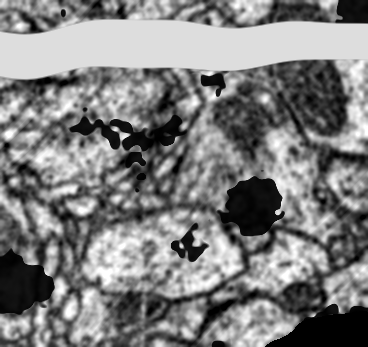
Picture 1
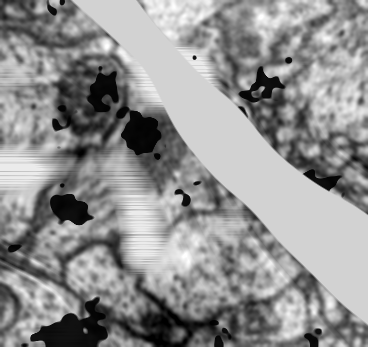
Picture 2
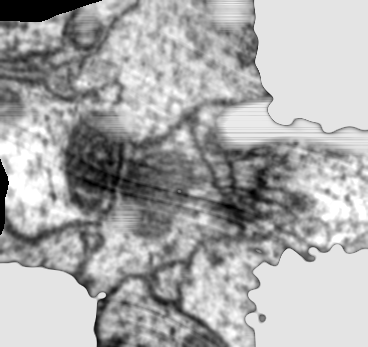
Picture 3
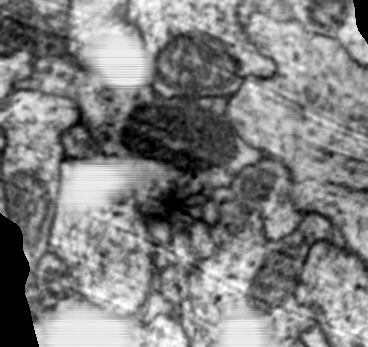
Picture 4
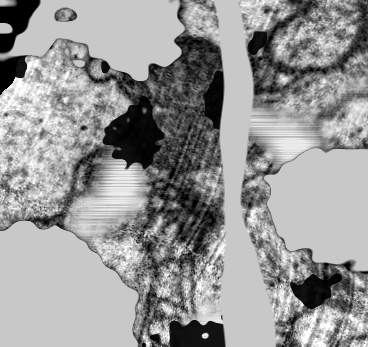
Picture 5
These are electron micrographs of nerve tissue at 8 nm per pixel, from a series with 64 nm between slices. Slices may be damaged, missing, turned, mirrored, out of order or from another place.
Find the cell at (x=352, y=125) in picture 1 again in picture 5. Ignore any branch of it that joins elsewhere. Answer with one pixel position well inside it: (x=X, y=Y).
(x=192, y=8)

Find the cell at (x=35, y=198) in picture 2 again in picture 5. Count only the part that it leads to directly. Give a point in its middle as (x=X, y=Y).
(x=328, y=29)

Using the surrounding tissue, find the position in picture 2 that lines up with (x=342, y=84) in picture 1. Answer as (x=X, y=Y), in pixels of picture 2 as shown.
(x=58, y=83)

